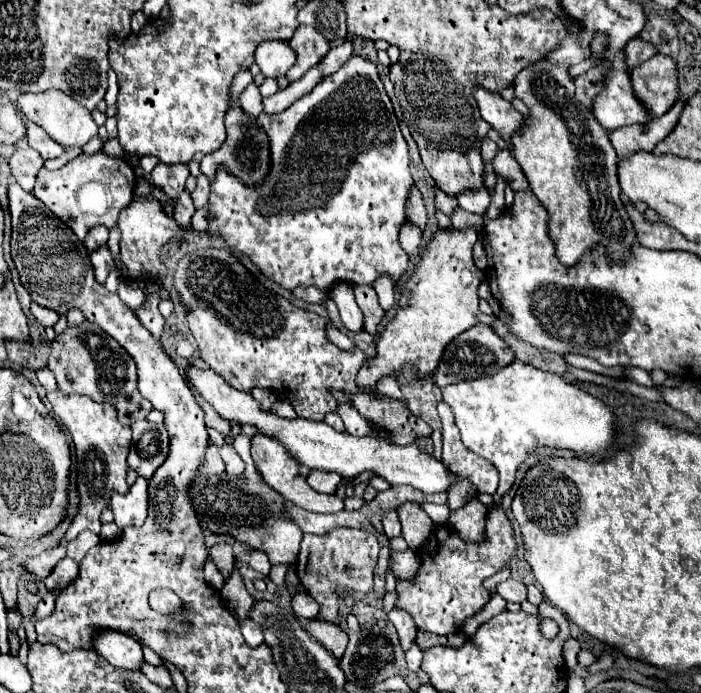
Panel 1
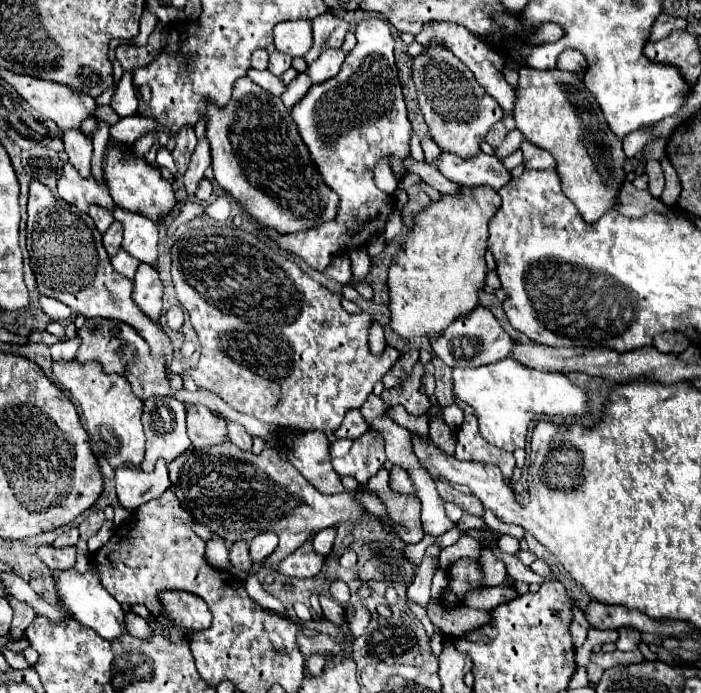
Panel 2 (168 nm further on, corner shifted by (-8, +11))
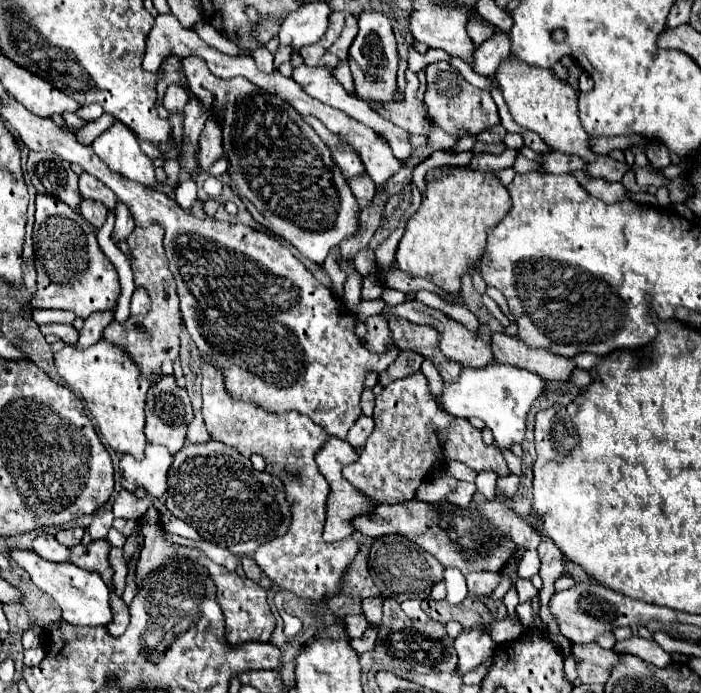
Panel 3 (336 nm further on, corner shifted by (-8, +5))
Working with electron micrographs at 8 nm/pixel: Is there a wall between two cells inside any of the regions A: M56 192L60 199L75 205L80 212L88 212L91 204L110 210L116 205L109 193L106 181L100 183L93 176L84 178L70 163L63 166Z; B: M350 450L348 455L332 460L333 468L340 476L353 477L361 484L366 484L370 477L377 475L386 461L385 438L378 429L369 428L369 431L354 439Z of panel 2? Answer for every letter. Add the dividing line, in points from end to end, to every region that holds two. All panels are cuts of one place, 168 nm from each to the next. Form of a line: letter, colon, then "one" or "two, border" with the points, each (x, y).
A: one
B: one

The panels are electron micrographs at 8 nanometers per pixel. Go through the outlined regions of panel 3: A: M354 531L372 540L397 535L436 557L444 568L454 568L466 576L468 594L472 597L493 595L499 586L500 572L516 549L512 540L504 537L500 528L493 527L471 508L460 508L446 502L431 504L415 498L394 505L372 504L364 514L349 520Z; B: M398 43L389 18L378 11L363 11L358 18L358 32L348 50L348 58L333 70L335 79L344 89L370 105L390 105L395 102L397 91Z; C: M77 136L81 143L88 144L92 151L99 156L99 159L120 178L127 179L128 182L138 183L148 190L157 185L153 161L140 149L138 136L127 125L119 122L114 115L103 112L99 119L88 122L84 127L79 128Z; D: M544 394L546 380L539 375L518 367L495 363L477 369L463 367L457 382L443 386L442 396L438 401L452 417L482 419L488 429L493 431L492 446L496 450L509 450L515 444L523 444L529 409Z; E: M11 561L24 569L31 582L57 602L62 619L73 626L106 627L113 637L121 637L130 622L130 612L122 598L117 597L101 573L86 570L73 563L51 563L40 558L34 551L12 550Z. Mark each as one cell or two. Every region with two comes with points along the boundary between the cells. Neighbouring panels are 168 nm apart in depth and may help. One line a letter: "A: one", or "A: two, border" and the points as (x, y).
A: two, border (499, 572), (480, 570), (471, 571), (465, 575)
B: two, border (348, 58), (351, 76), (353, 93)
C: two, border (117, 119), (103, 132), (88, 144)
D: one
E: two, border (112, 591), (109, 595), (112, 618), (105, 626)

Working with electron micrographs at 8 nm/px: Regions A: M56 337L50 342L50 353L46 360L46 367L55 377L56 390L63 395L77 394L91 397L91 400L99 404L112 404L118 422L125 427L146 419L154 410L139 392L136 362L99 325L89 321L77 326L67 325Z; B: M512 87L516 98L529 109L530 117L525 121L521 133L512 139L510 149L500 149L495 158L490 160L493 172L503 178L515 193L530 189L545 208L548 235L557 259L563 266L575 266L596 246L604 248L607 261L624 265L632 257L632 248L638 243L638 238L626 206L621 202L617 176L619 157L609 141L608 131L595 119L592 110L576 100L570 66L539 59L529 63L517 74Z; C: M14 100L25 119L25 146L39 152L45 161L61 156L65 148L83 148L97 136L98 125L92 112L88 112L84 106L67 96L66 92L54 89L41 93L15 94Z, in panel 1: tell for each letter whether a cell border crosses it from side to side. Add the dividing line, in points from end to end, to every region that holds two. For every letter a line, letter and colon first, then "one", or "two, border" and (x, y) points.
A: one
B: two, border (510, 148), (511, 154), (518, 164), (528, 188)
C: two, border (25, 120), (36, 123), (64, 148)

